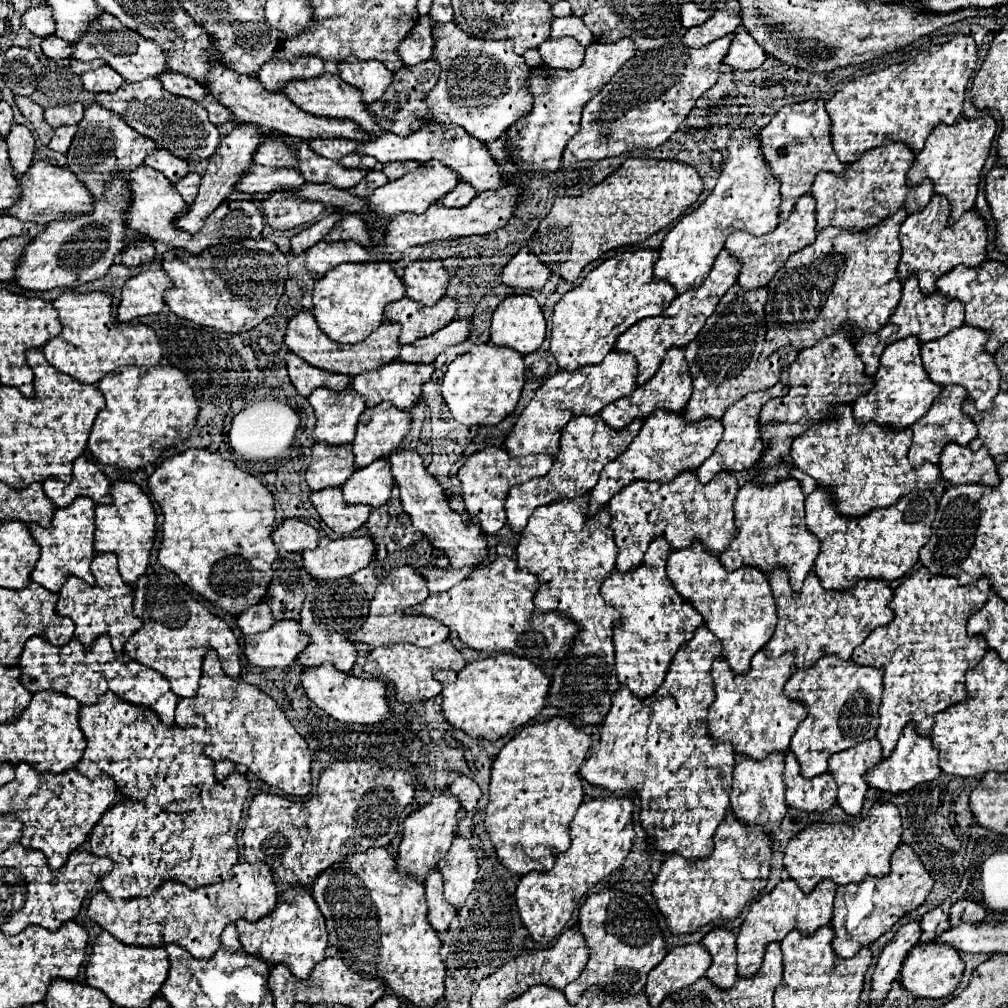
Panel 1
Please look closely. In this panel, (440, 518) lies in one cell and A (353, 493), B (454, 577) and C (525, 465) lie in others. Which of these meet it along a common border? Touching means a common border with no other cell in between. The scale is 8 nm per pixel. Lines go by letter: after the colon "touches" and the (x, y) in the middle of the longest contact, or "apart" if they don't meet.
A: touches (391, 472)
B: touches (462, 566)
C: touches (479, 526)

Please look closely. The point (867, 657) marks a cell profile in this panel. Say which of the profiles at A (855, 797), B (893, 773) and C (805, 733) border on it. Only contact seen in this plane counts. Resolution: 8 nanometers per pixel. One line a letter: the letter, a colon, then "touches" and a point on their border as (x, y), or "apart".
A: touches (880, 745)
B: touches (900, 734)
C: touches (883, 688)

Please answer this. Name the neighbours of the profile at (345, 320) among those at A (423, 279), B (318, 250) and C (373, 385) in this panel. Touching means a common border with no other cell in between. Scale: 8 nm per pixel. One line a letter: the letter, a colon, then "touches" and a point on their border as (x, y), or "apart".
A: touches (403, 283)
B: touches (343, 263)
C: apart

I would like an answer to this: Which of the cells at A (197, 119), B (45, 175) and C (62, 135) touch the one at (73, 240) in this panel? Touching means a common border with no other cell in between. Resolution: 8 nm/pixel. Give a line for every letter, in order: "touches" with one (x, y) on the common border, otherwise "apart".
A: touches (126, 122)
B: touches (84, 187)
C: touches (72, 140)

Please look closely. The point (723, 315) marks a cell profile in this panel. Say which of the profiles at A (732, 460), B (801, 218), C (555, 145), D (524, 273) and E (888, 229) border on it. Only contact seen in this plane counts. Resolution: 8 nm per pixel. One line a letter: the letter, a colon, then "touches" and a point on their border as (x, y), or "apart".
A: touches (742, 398)
B: touches (750, 288)
C: apart
D: apart
E: touches (766, 332)

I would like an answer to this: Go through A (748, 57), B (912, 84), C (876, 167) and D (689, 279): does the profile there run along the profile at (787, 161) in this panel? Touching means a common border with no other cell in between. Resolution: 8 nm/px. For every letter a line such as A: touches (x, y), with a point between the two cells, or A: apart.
A: apart
B: touches (830, 136)
C: touches (826, 171)
D: touches (771, 173)

